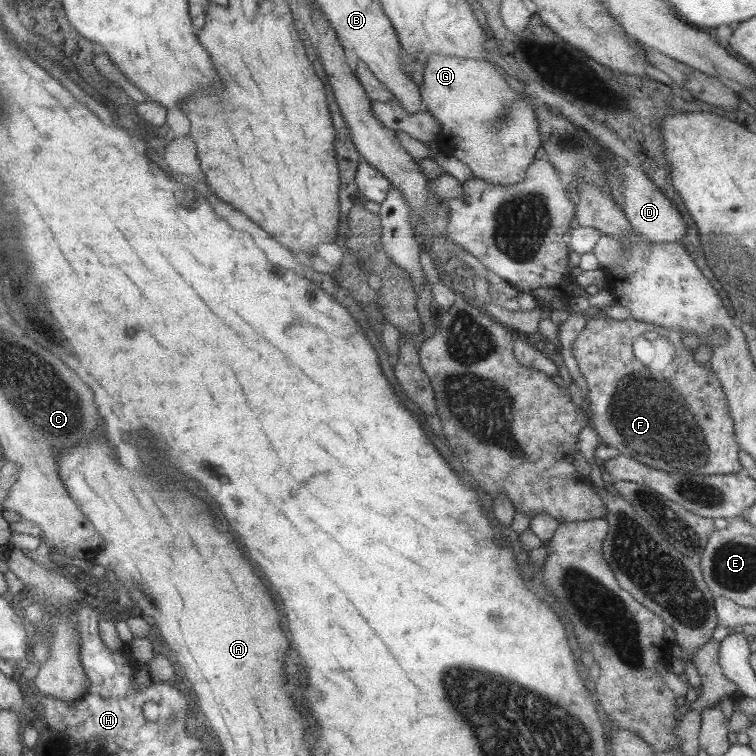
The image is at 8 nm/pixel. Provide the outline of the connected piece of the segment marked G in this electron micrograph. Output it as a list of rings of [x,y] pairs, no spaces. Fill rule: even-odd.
[[[430,54],[423,66],[422,80],[418,84],[424,110],[437,121],[437,143],[445,154],[460,160],[473,172],[473,177],[505,186],[521,182],[525,171],[539,148],[538,120],[531,105],[511,88],[494,66],[484,60],[451,55]]]

